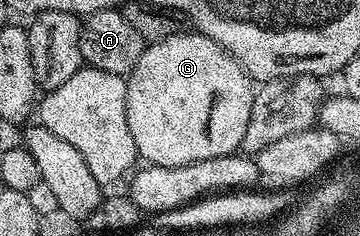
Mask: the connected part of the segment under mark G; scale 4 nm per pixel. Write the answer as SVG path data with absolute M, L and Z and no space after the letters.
M196 30L178 31L176 36L166 40L154 40L141 52L141 57L129 72L125 85L127 86L127 126L131 126L131 138L135 138L135 150L138 157L146 165L155 166L187 166L191 162L203 162L203 158L219 158L232 156L238 151L243 142L243 134L247 134L247 122L251 119L251 102L255 91L254 81L244 72L234 56L225 52L211 38L202 36Z

